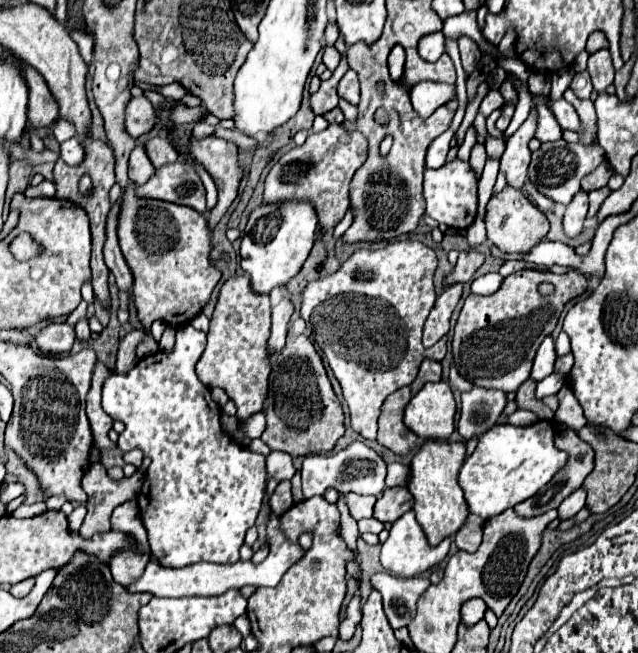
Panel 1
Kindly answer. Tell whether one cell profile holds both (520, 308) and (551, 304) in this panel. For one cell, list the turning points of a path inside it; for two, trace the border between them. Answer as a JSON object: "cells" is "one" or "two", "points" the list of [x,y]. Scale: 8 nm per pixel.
{"cells":"one","points":[[536,303]]}

